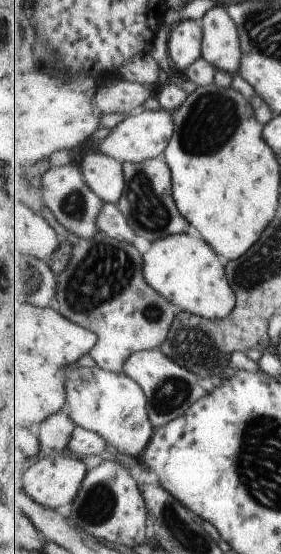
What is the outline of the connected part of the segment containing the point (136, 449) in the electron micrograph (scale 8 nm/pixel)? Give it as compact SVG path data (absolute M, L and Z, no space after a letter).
M99 366L75 369L68 375L66 409L77 427L98 433L115 451L139 461L155 436L156 428L149 418L147 394L123 372L110 372Z

